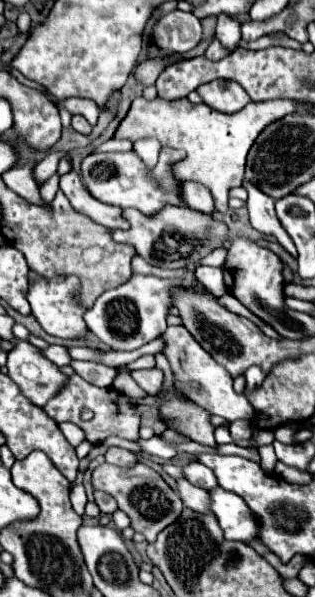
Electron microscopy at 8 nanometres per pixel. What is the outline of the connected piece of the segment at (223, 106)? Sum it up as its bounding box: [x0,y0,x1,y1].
[197,79,251,113]

